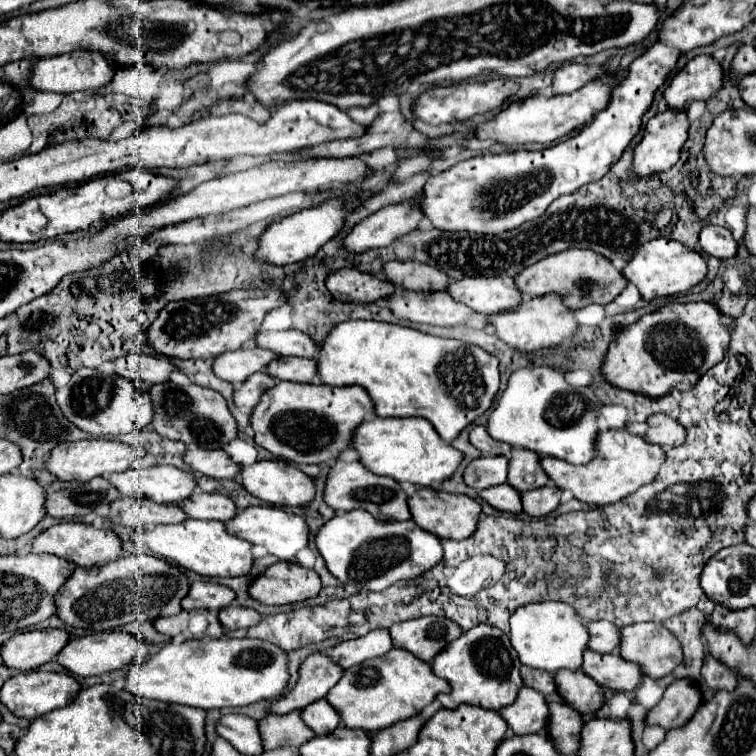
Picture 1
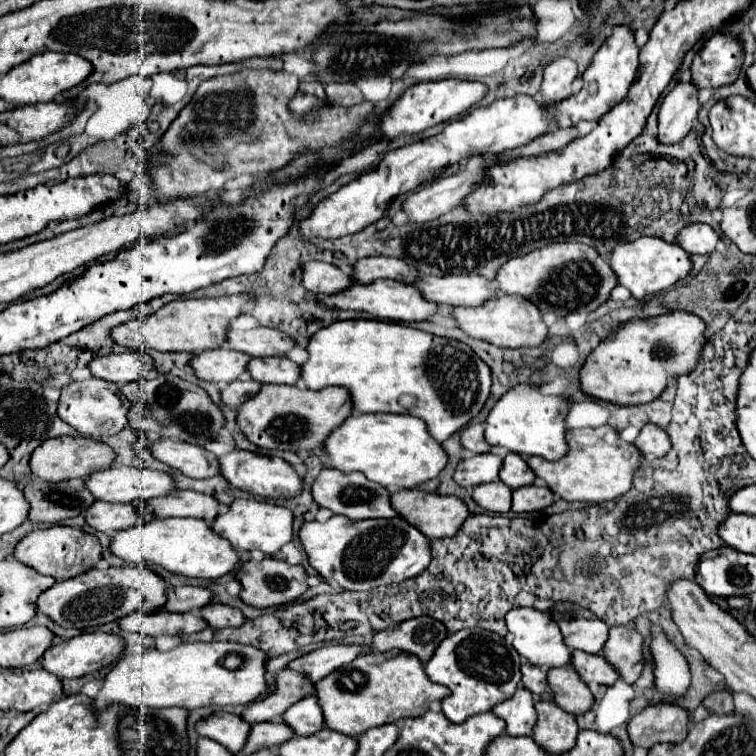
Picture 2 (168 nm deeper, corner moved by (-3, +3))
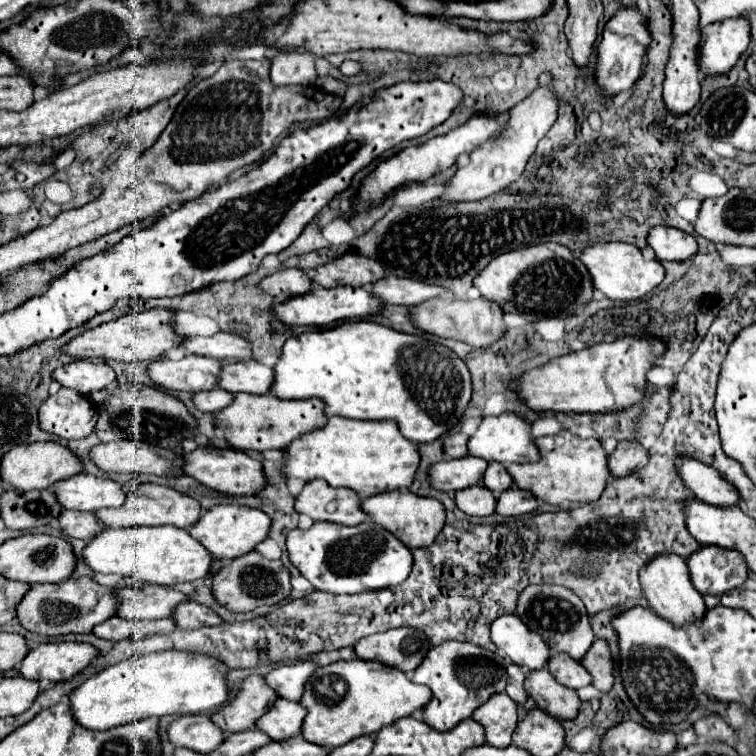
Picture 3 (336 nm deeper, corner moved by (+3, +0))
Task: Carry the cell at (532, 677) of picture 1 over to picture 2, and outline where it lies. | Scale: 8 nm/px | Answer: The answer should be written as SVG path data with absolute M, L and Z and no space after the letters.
M524 663L522 665L522 685L526 689L530 689L534 695L542 695L548 689L546 669L536 667L532 663Z

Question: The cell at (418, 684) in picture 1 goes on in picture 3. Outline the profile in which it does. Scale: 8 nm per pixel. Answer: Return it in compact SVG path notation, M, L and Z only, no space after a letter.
M340 660L314 670L306 682L300 704L308 710L302 738L324 748L338 748L358 736L376 734L380 728L414 714L430 702L430 688L410 682L398 668L366 660Z

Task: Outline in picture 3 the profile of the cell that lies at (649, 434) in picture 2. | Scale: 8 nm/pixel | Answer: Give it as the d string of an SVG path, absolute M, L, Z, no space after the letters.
M620 442L612 454L608 454L608 470L614 478L632 474L634 470L646 466L648 450L640 442Z

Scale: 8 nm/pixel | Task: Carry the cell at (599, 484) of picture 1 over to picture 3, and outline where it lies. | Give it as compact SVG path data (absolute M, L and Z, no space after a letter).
M562 430L552 436L540 436L536 438L540 460L536 464L510 464L506 466L508 474L512 476L514 484L522 490L528 490L536 496L536 500L542 500L552 506L560 504L584 504L584 502L596 502L606 488L606 480L610 478L610 472L606 468L606 452L596 438L582 440L578 436L572 436L568 430Z

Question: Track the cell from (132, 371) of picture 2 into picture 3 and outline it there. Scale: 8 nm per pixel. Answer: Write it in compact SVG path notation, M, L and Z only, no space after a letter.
M76 360L52 372L52 380L60 382L64 388L70 388L82 396L88 396L96 390L112 386L116 374L108 364L96 364L90 360Z

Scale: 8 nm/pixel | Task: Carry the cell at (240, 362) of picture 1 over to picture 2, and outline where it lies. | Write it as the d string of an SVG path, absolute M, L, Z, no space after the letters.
M212 349L212 351L202 351L196 355L190 365L194 373L212 383L232 383L236 381L242 373L246 373L248 367L248 353L238 353L230 349Z

